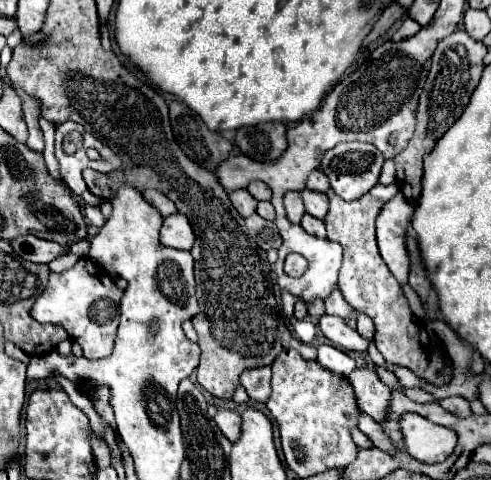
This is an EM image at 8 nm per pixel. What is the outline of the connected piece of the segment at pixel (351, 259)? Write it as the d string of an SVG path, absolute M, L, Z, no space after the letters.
M378 183L378 187L370 189L360 199L354 199L354 201L344 201L340 197L330 199L330 211L324 219L326 231L332 241L338 241L344 247L344 261L340 269L338 289L342 297L350 303L350 307L368 315L374 321L376 347L384 355L388 365L408 367L416 377L436 387L442 387L442 385L448 385L452 379L452 365L448 363L448 357L444 351L424 341L426 331L414 323L414 317L402 293L402 287L398 285L398 281L386 267L384 259L378 255L378 247L376 247L374 221L378 217L378 211L382 209L382 203L392 199L396 191L398 191L396 185Z

